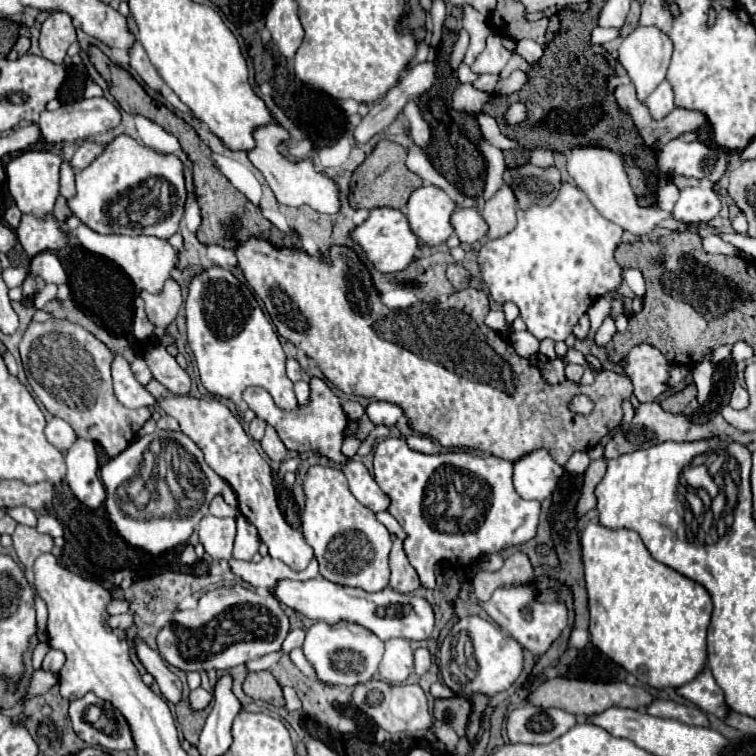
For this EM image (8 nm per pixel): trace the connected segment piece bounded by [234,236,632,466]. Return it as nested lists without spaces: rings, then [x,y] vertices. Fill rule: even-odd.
[[[250,238],[242,244],[236,246],[234,250],[234,256],[238,258],[238,268],[244,272],[244,278],[248,280],[248,284],[252,286],[252,290],[256,292],[256,296],[264,302],[276,330],[280,336],[284,336],[286,340],[290,340],[296,348],[304,350],[322,370],[322,374],[334,384],[338,386],[340,390],[344,390],[346,394],[356,394],[356,396],[366,396],[366,398],[372,398],[372,400],[386,400],[386,402],[394,402],[398,406],[402,406],[404,414],[408,416],[410,420],[410,426],[414,430],[418,430],[420,434],[426,434],[426,436],[432,436],[436,438],[444,448],[476,448],[476,450],[482,450],[482,452],[488,452],[488,454],[494,454],[494,456],[500,456],[504,460],[518,460],[518,456],[526,454],[526,452],[532,452],[536,448],[544,448],[548,450],[548,454],[554,458],[554,462],[558,462],[560,466],[564,466],[568,462],[568,458],[578,452],[578,450],[590,450],[598,444],[598,440],[612,428],[616,426],[620,420],[622,420],[622,402],[630,400],[632,398],[632,384],[628,380],[628,376],[622,376],[622,374],[616,374],[612,370],[604,370],[604,372],[598,372],[596,374],[596,382],[590,384],[590,386],[582,386],[578,382],[572,382],[572,380],[564,380],[560,384],[548,384],[544,382],[542,378],[542,372],[538,366],[534,366],[528,358],[522,358],[516,354],[514,346],[508,342],[508,338],[504,338],[500,332],[488,328],[484,324],[484,318],[490,310],[490,298],[486,292],[482,290],[476,290],[476,288],[464,288],[460,292],[454,292],[450,294],[448,298],[440,300],[438,304],[424,304],[420,302],[418,304],[418,310],[416,308],[406,308],[406,310],[392,310],[388,306],[384,306],[380,302],[380,296],[374,288],[374,282],[372,282],[372,276],[370,276],[370,270],[366,268],[366,264],[358,258],[358,254],[348,248],[348,246],[330,246],[328,250],[330,254],[328,256],[312,256],[300,248],[276,248],[272,242],[264,240],[264,238]],[[576,394],[588,394],[592,400],[594,400],[594,412],[590,416],[580,416],[580,414],[572,414],[568,410],[568,402],[572,396]]]

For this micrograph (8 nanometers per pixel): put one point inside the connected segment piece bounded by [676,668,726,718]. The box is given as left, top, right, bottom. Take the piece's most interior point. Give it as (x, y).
(703, 691)

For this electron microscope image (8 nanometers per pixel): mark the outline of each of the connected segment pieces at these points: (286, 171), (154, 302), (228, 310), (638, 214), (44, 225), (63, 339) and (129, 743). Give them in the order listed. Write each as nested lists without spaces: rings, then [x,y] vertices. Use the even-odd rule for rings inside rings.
[[[270,124],[270,128],[258,128],[258,132],[254,132],[254,140],[256,140],[256,148],[254,152],[248,152],[248,158],[252,160],[252,164],[264,174],[268,186],[272,188],[276,200],[280,204],[286,206],[310,206],[318,212],[326,212],[326,214],[336,214],[340,212],[340,188],[336,184],[334,178],[326,176],[324,172],[320,172],[314,162],[310,158],[292,162],[282,154],[282,144],[290,140],[290,134],[276,124]]]
[[[168,278],[164,284],[164,290],[160,294],[150,294],[146,290],[140,292],[140,298],[146,302],[146,314],[148,318],[156,324],[154,334],[162,336],[168,328],[170,322],[174,322],[180,306],[182,306],[182,296],[180,296],[180,286],[176,280]]]
[[[212,266],[192,278],[186,298],[188,344],[194,352],[200,382],[214,396],[232,398],[240,412],[246,412],[246,402],[240,398],[248,386],[260,386],[272,394],[274,402],[284,408],[296,408],[292,382],[284,370],[284,350],[278,334],[258,306],[254,294],[230,270]]]
[[[574,146],[568,152],[568,174],[572,176],[572,180],[576,182],[576,186],[588,196],[588,200],[594,204],[594,208],[606,216],[610,222],[618,224],[620,228],[632,232],[632,234],[648,234],[656,228],[656,224],[670,216],[670,212],[662,210],[662,208],[642,208],[630,188],[628,182],[628,174],[624,170],[624,162],[620,158],[620,154],[616,154],[610,148],[602,148],[602,146]]]
[[[22,216],[16,234],[24,252],[30,258],[44,250],[58,250],[70,240],[70,232],[62,228],[62,224],[54,216],[48,216],[46,220],[34,220],[34,216]]]
[[[54,318],[48,322],[30,322],[24,338],[20,342],[20,356],[22,356],[22,366],[26,372],[26,378],[38,396],[38,400],[44,404],[44,408],[62,420],[66,420],[82,438],[92,438],[102,444],[104,452],[108,458],[118,456],[136,436],[136,432],[144,426],[144,422],[150,418],[148,408],[138,408],[130,410],[122,406],[112,390],[112,376],[110,376],[110,366],[114,360],[114,352],[98,340],[92,332],[88,332],[84,326],[64,320],[64,318]]]
[[[86,694],[70,702],[70,720],[76,736],[86,744],[98,744],[106,750],[132,750],[136,746],[126,718],[110,702],[100,700],[96,694]],[[90,704],[102,710],[106,718],[104,724],[90,724],[90,720],[86,718]]]

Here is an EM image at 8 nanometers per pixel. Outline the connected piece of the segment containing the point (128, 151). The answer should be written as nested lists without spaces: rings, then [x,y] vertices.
[[[122,134],[116,136],[110,144],[106,144],[104,152],[98,154],[90,166],[76,172],[76,194],[68,198],[68,208],[76,218],[82,220],[82,224],[86,224],[98,234],[146,234],[156,238],[170,238],[174,232],[178,232],[178,222],[184,214],[184,200],[186,188],[182,162],[172,154],[160,154]]]

